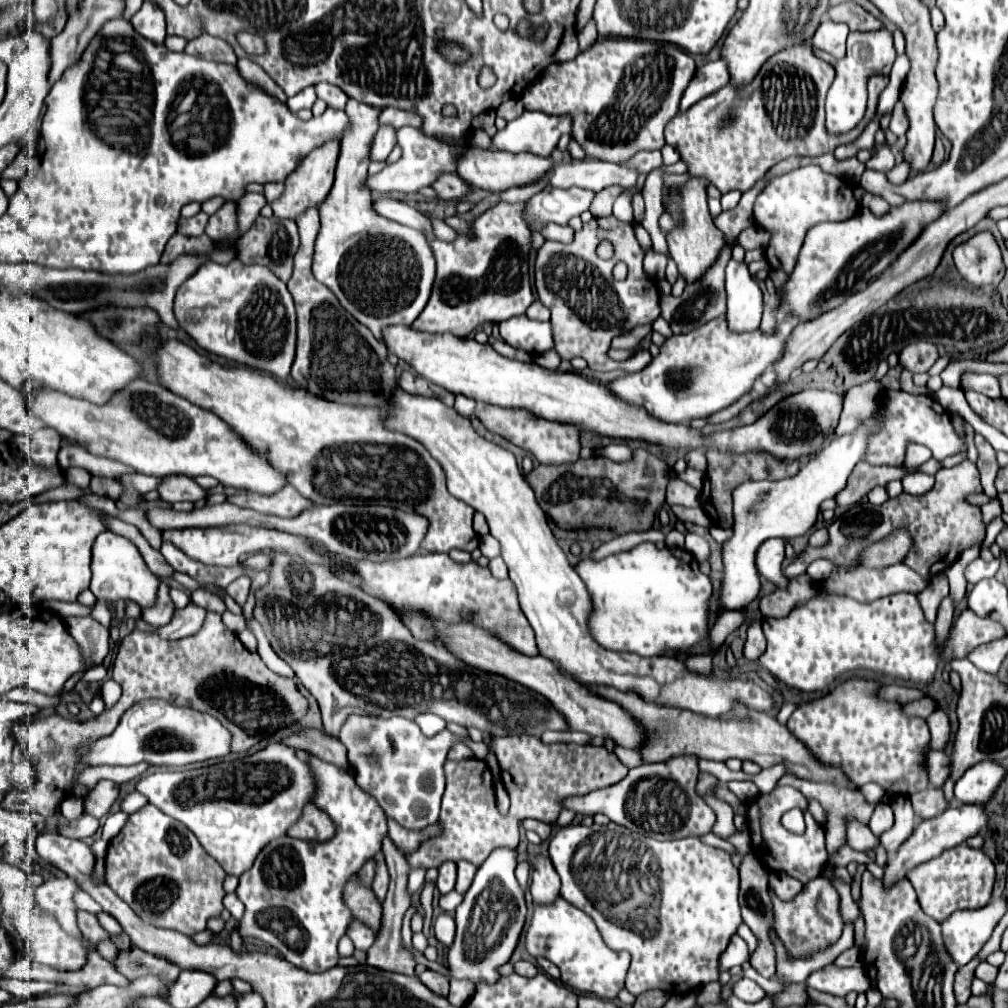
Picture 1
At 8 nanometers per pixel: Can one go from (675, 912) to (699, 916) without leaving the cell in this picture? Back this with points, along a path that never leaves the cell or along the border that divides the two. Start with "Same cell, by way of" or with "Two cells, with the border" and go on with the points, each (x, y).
Same cell, by way of (688, 918)

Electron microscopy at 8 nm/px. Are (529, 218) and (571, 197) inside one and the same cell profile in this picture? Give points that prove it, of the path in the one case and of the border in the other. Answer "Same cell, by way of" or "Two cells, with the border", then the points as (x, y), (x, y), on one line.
Same cell, by way of (554, 215)

